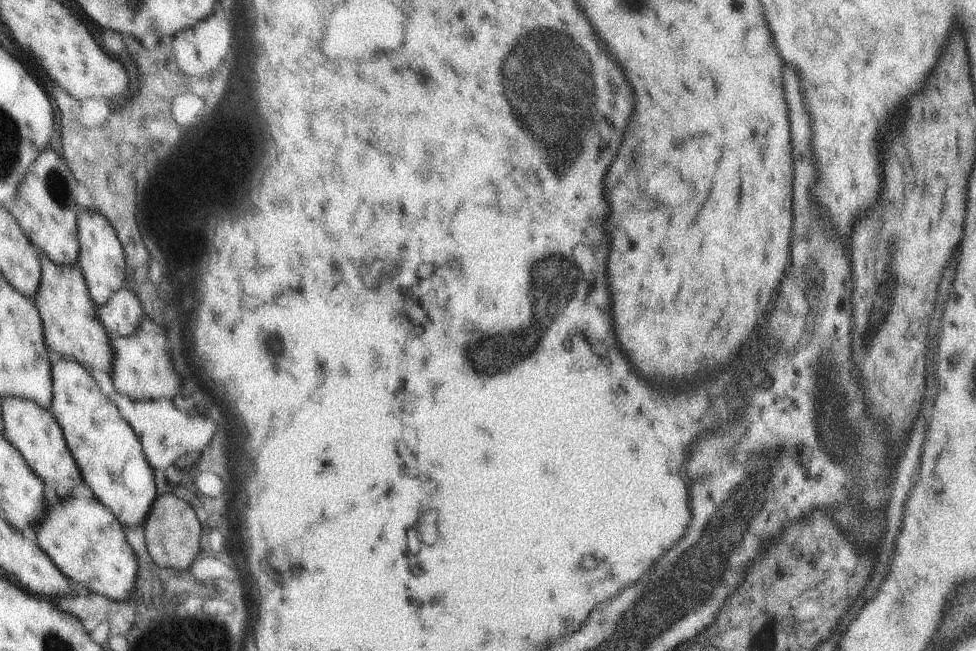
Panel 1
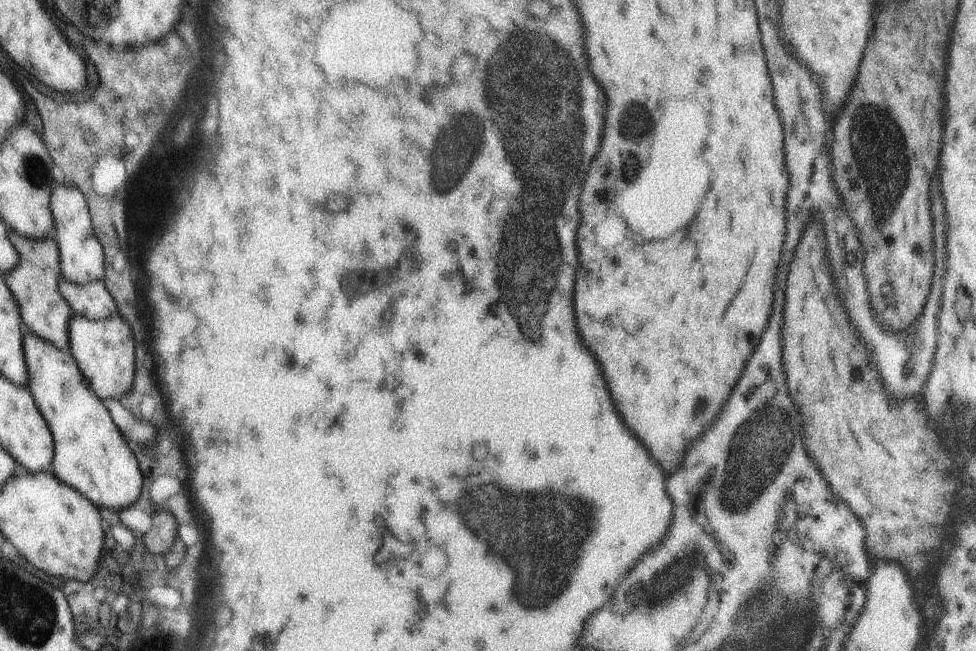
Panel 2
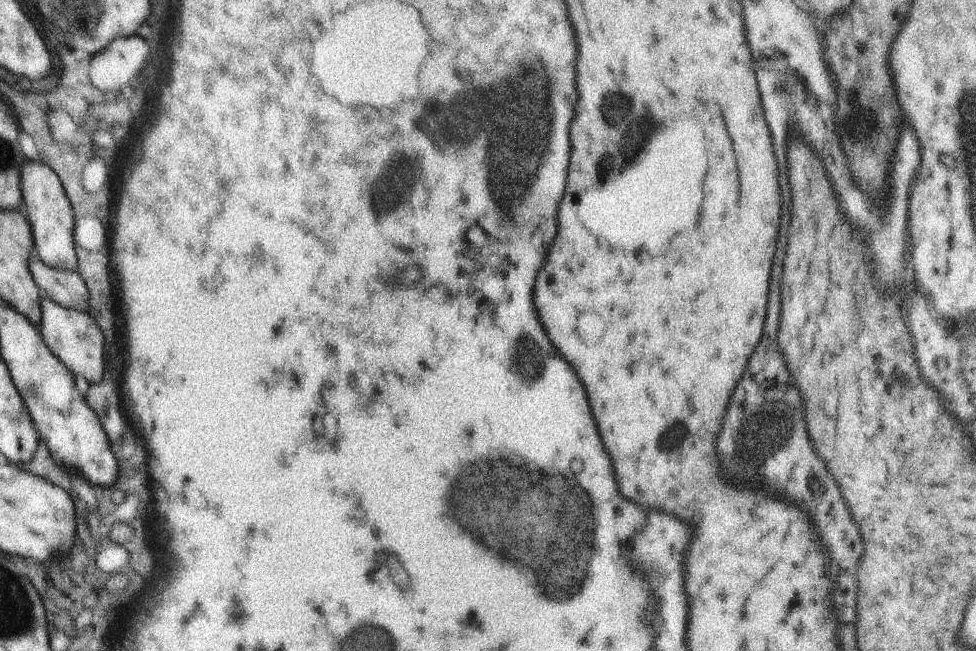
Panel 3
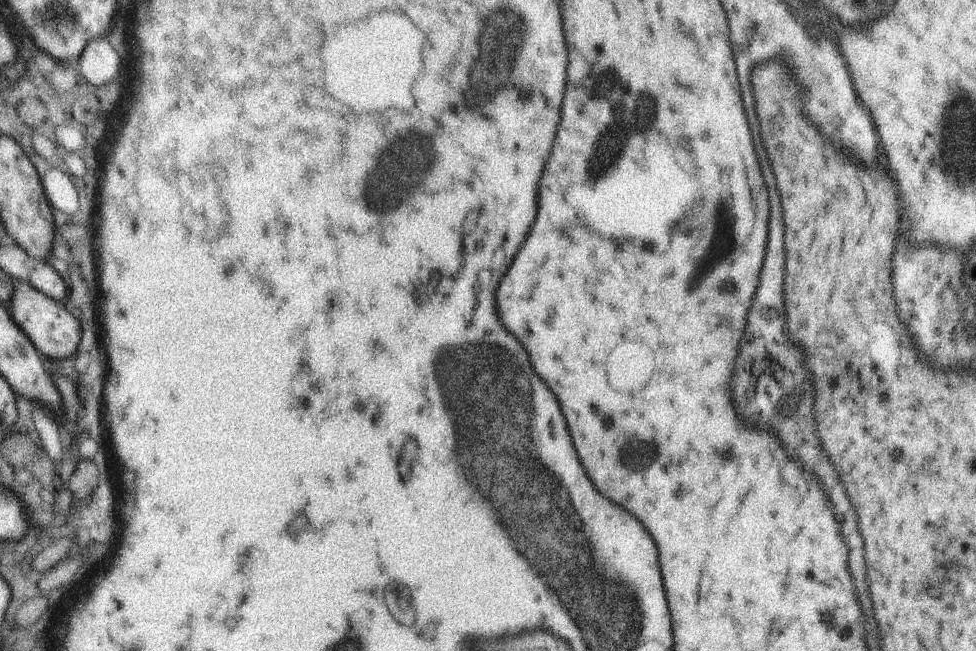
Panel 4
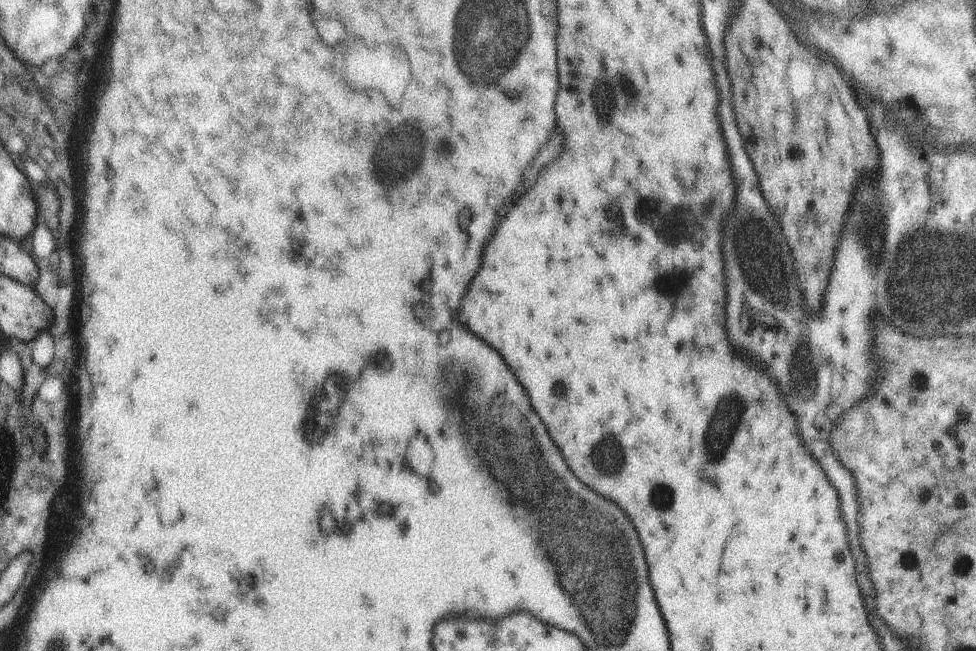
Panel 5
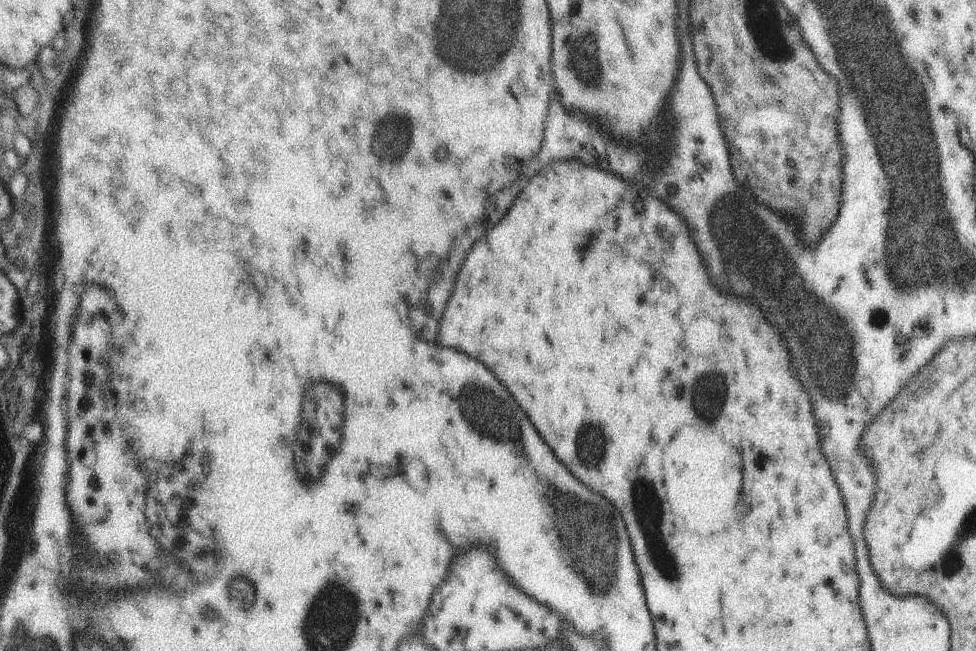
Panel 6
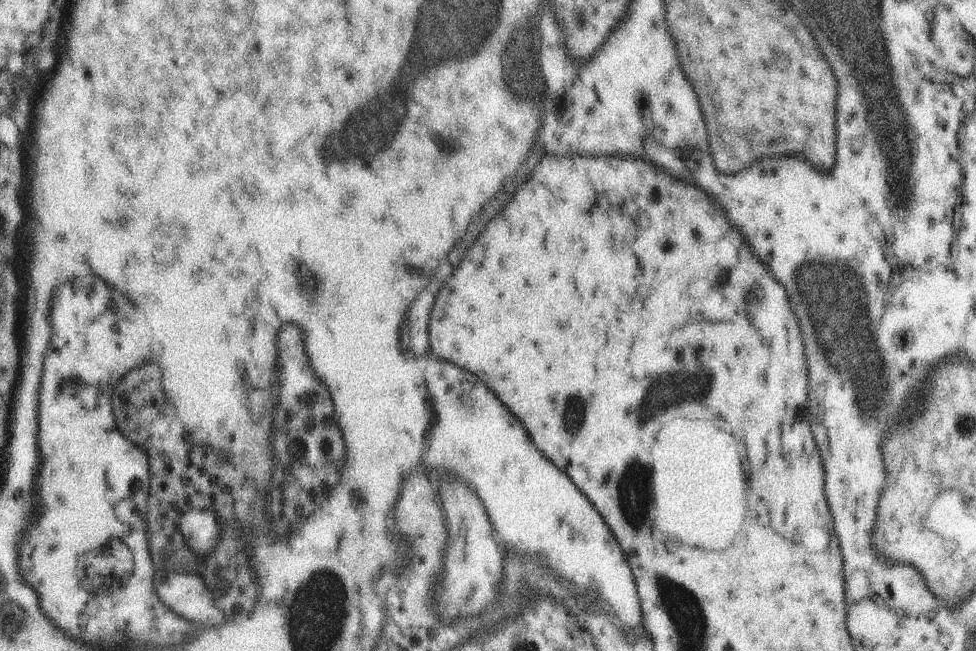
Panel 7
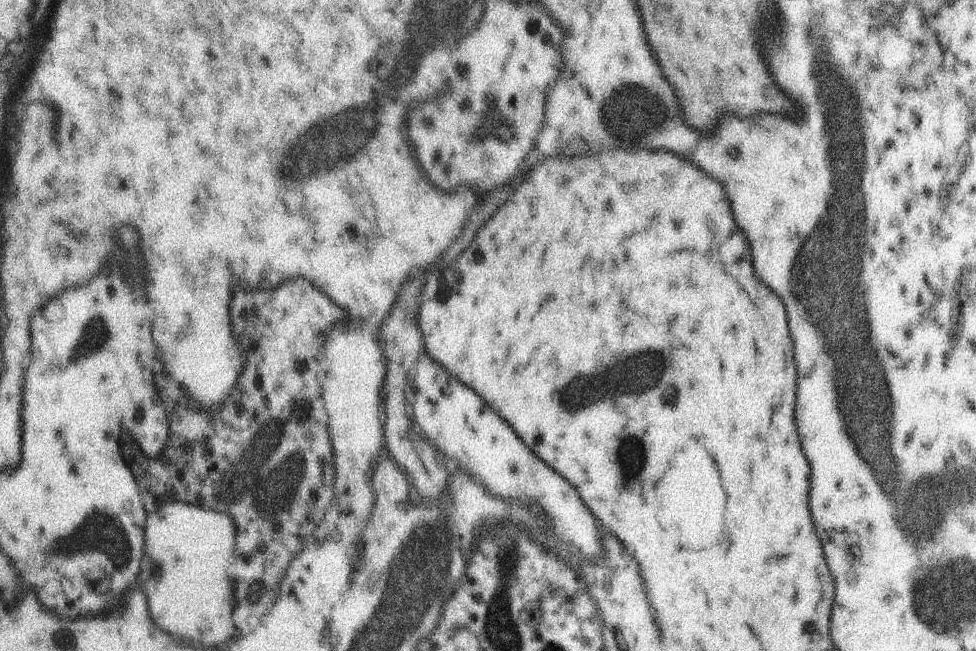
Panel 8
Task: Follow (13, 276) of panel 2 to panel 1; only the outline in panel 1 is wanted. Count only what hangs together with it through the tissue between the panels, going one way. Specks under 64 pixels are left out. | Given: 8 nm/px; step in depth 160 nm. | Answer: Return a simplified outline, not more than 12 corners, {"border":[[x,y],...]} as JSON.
{"border":[[43,252],[32,302],[58,359],[110,374],[111,340],[77,264]]}

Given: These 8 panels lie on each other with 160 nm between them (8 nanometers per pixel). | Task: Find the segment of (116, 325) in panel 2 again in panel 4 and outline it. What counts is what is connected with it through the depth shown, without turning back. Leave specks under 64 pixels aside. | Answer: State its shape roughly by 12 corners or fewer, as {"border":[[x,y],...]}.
{"border":[[13,279],[9,314],[47,360],[73,356],[81,325],[54,297]]}

